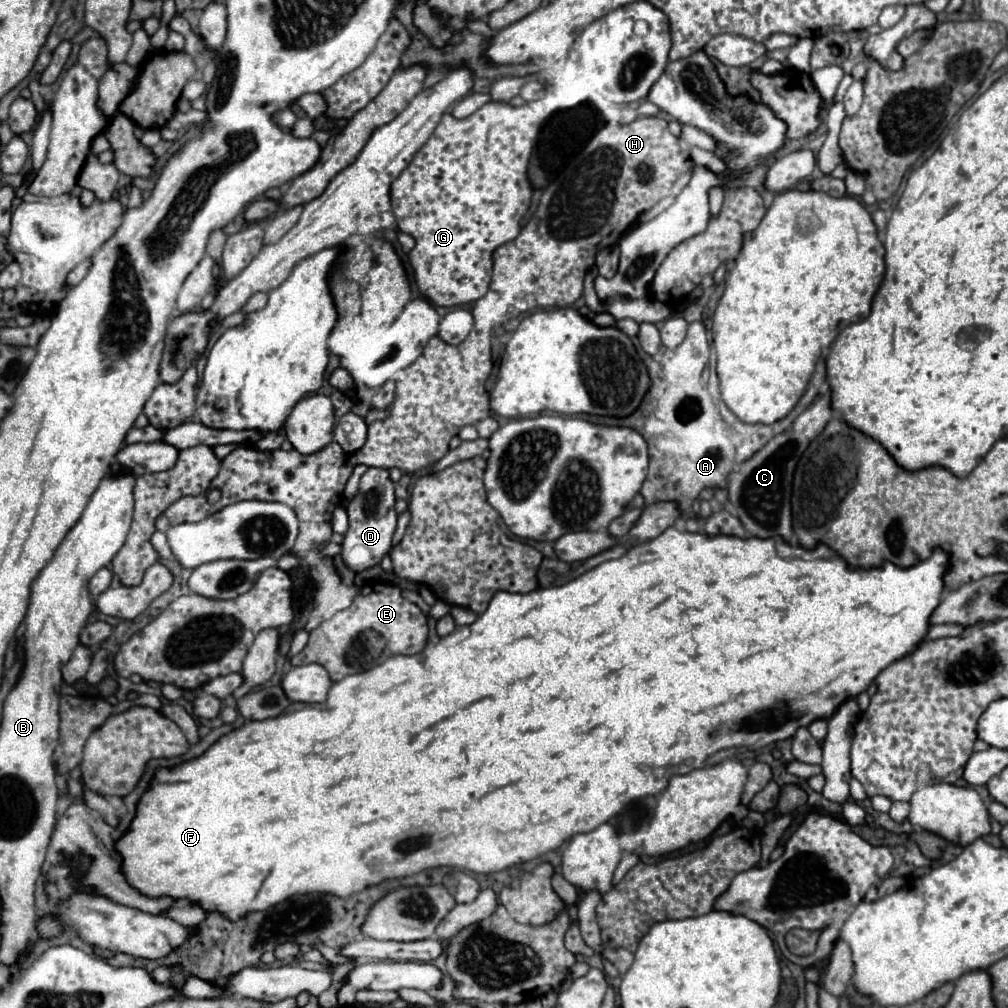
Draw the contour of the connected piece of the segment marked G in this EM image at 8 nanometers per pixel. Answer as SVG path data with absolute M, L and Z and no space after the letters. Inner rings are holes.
M487 102L485 106L481 106L477 112L473 112L471 116L467 118L453 118L449 112L443 114L441 122L437 124L435 132L431 134L431 138L419 148L419 152L413 156L411 164L399 174L399 178L391 184L391 202L393 202L393 212L395 212L395 218L397 218L397 226L399 230L411 234L415 238L415 248L409 252L409 264L415 272L415 282L417 282L417 288L421 290L421 294L435 306L459 306L459 304L469 304L469 302L475 302L479 300L487 288L489 288L489 282L491 282L491 270L493 270L493 252L501 246L501 244L507 244L511 242L519 232L521 232L521 218L525 216L529 204L531 204L531 184L527 180L527 166L529 164L529 156L531 156L531 150L533 150L533 144L537 142L537 136L539 136L539 128L545 120L545 114L543 114L543 108L539 102L527 102L523 106L511 106L511 104L503 104L503 102Z

